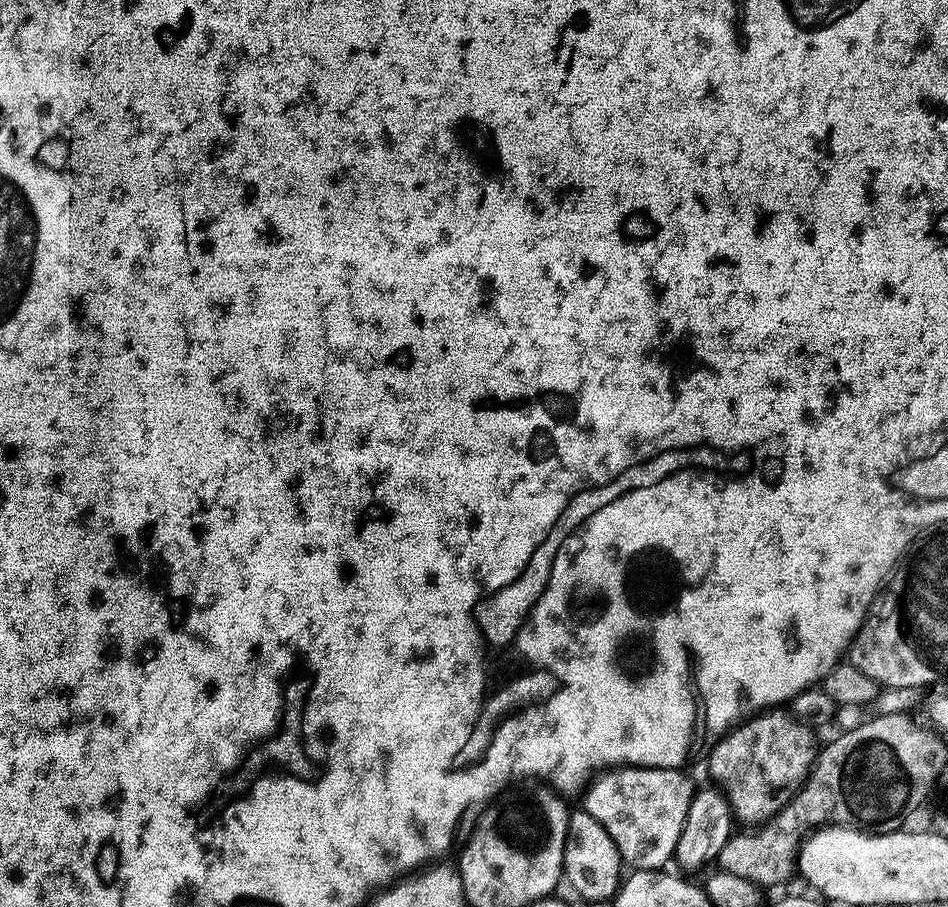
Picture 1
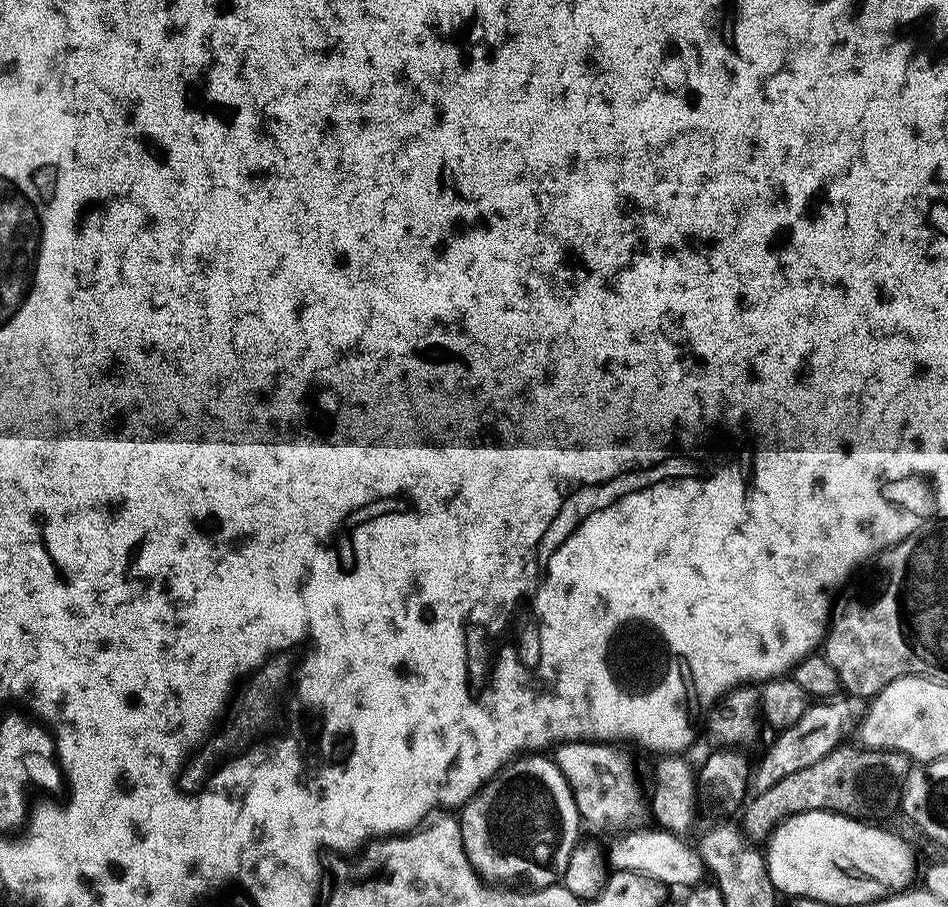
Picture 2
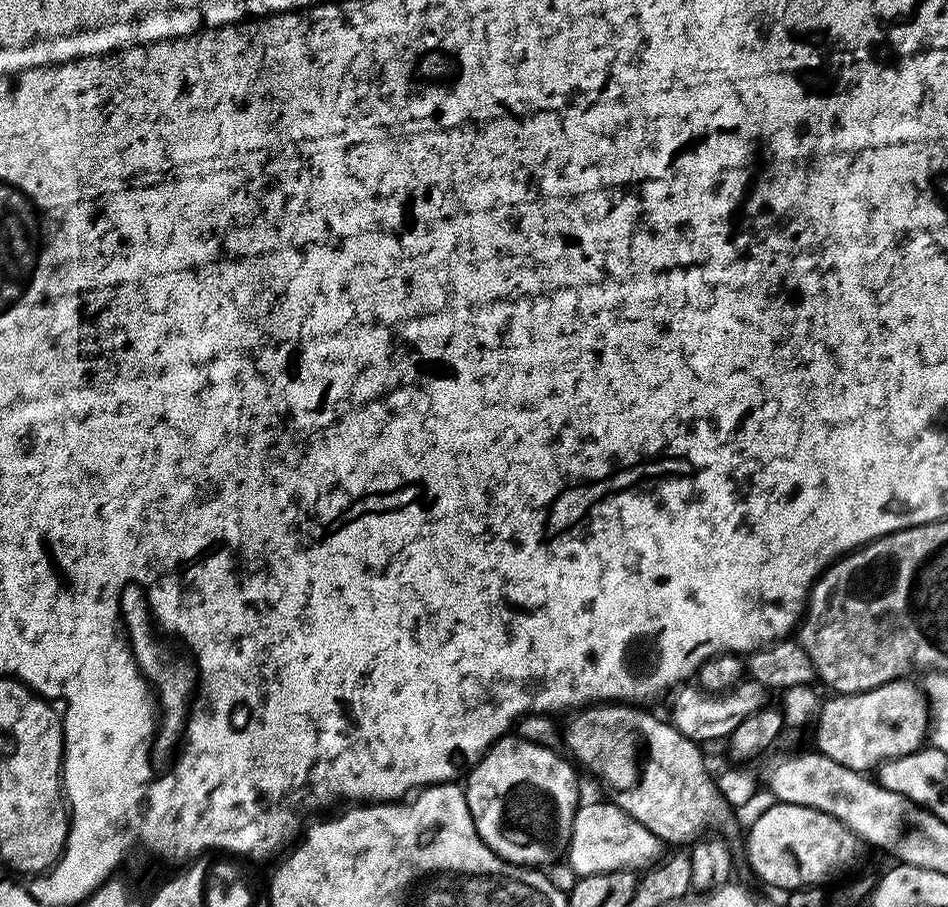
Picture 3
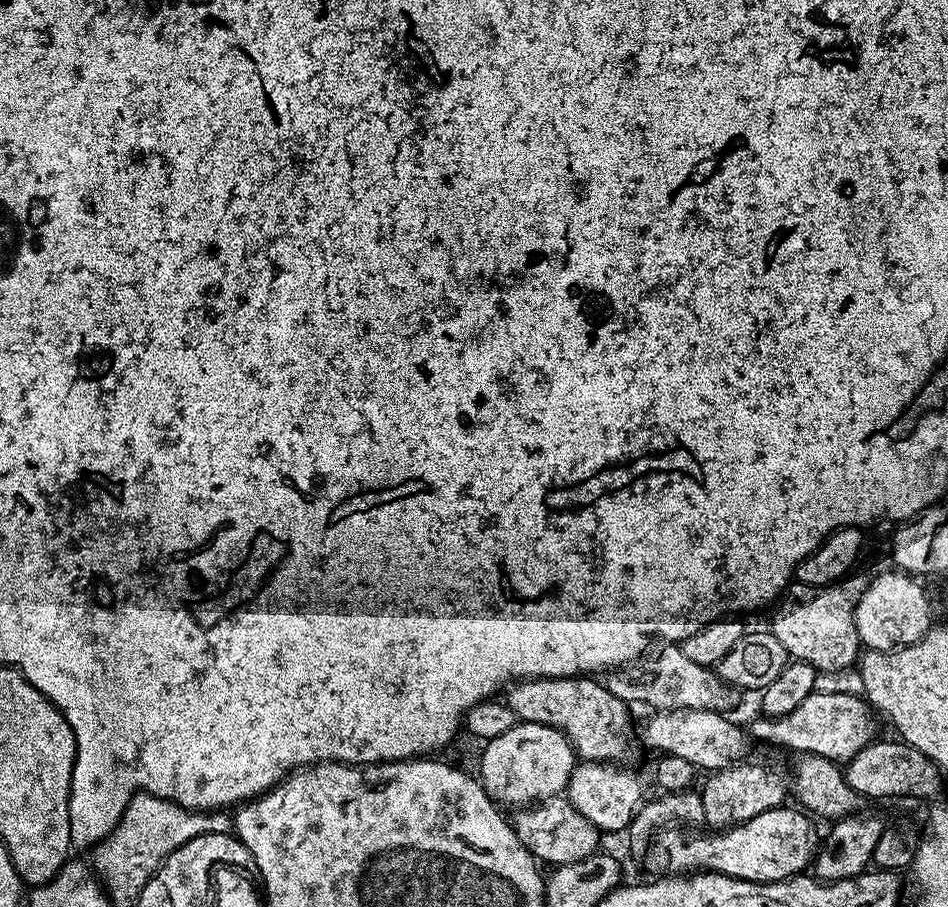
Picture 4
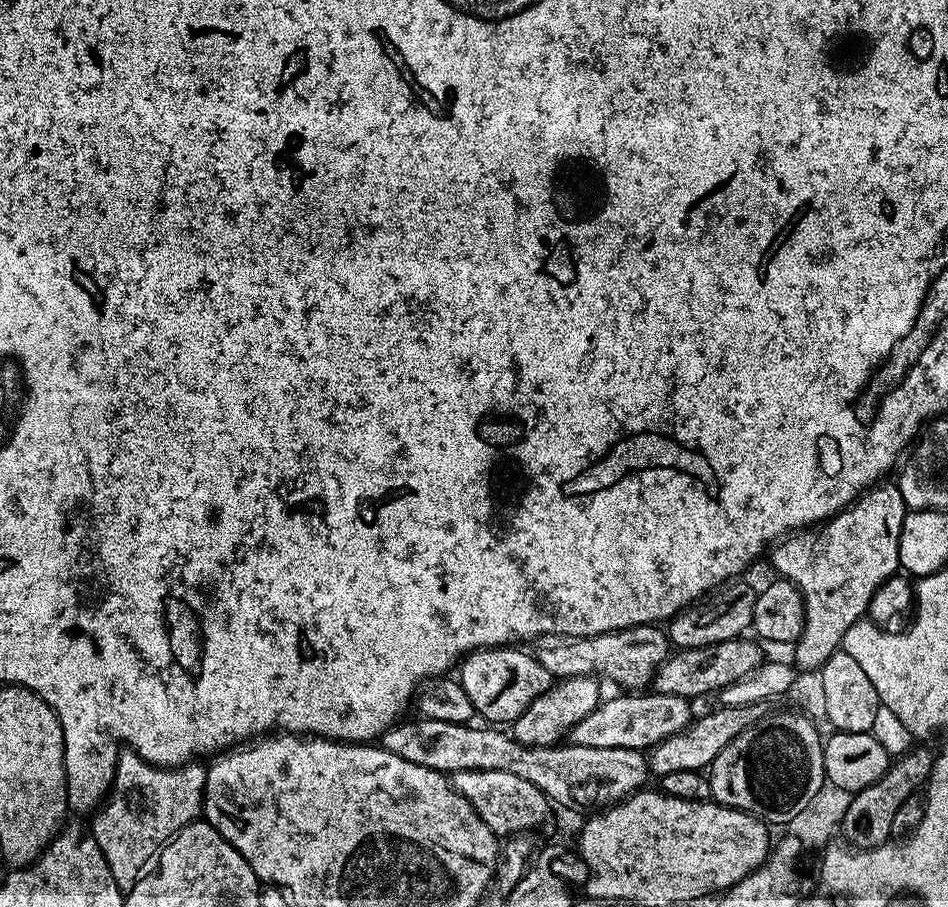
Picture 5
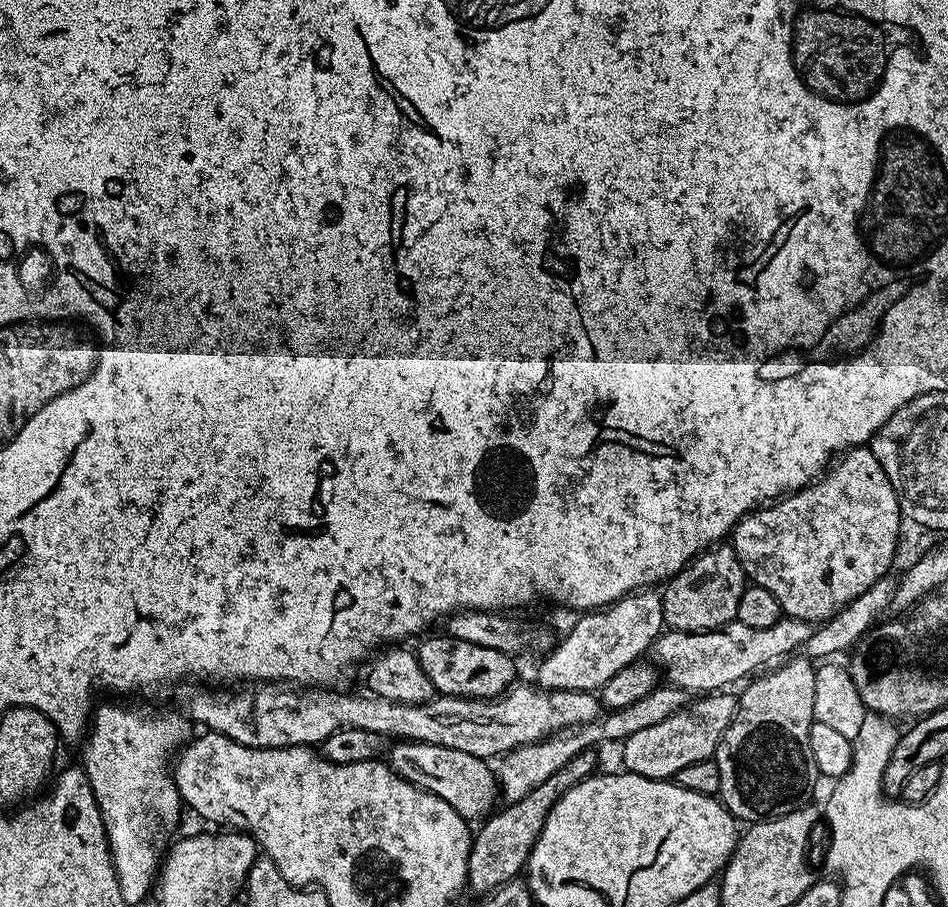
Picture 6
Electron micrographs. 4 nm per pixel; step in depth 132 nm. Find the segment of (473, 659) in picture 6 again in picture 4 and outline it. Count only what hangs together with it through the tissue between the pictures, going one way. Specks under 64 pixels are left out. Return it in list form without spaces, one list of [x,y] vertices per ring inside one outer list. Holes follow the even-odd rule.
[[[588,674],[567,676],[566,678],[538,678],[537,680],[517,680],[507,689],[506,702],[514,710],[517,721],[525,724],[541,724],[558,730],[568,741],[581,761],[624,762],[632,752],[628,735],[632,732],[632,716],[629,705],[622,698],[614,698],[610,690],[599,679]]]

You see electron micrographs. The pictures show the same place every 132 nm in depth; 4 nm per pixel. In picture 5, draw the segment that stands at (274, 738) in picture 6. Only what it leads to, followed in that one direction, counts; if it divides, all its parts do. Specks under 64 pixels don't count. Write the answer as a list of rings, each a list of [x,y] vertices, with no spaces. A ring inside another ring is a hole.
[[[655,690],[647,694],[620,694],[601,699],[600,705],[588,712],[570,730],[571,743],[588,747],[620,747],[650,750],[666,738],[687,728],[694,713],[687,699]]]

